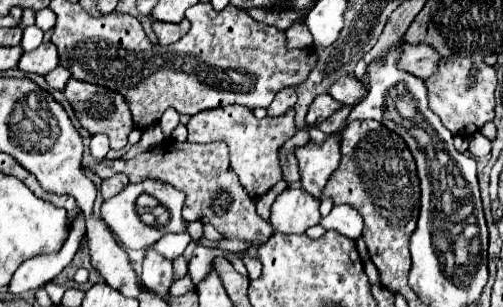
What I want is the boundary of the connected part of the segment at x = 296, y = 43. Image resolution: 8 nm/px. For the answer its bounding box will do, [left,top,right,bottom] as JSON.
[285,21,313,49]

